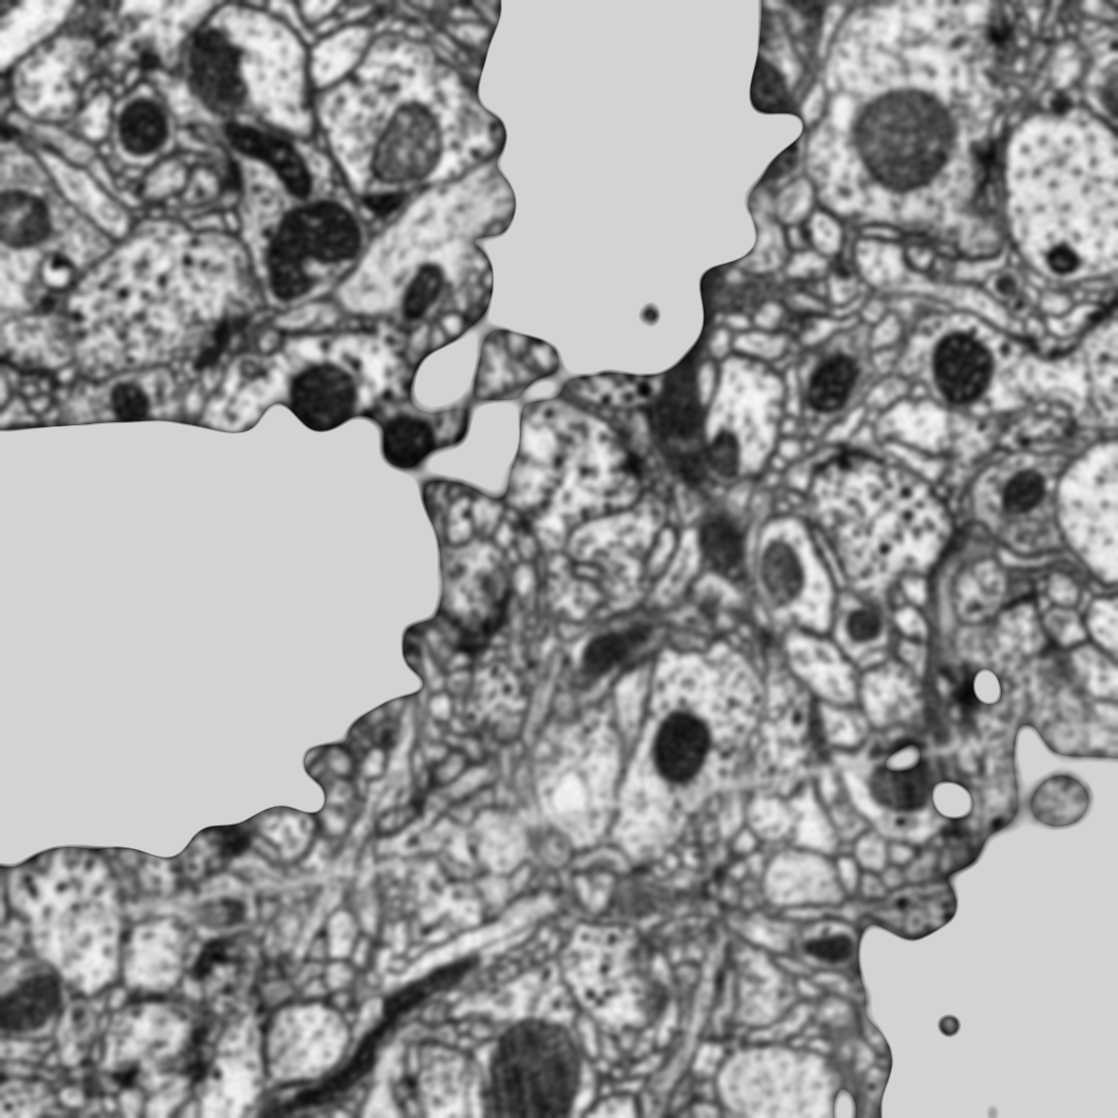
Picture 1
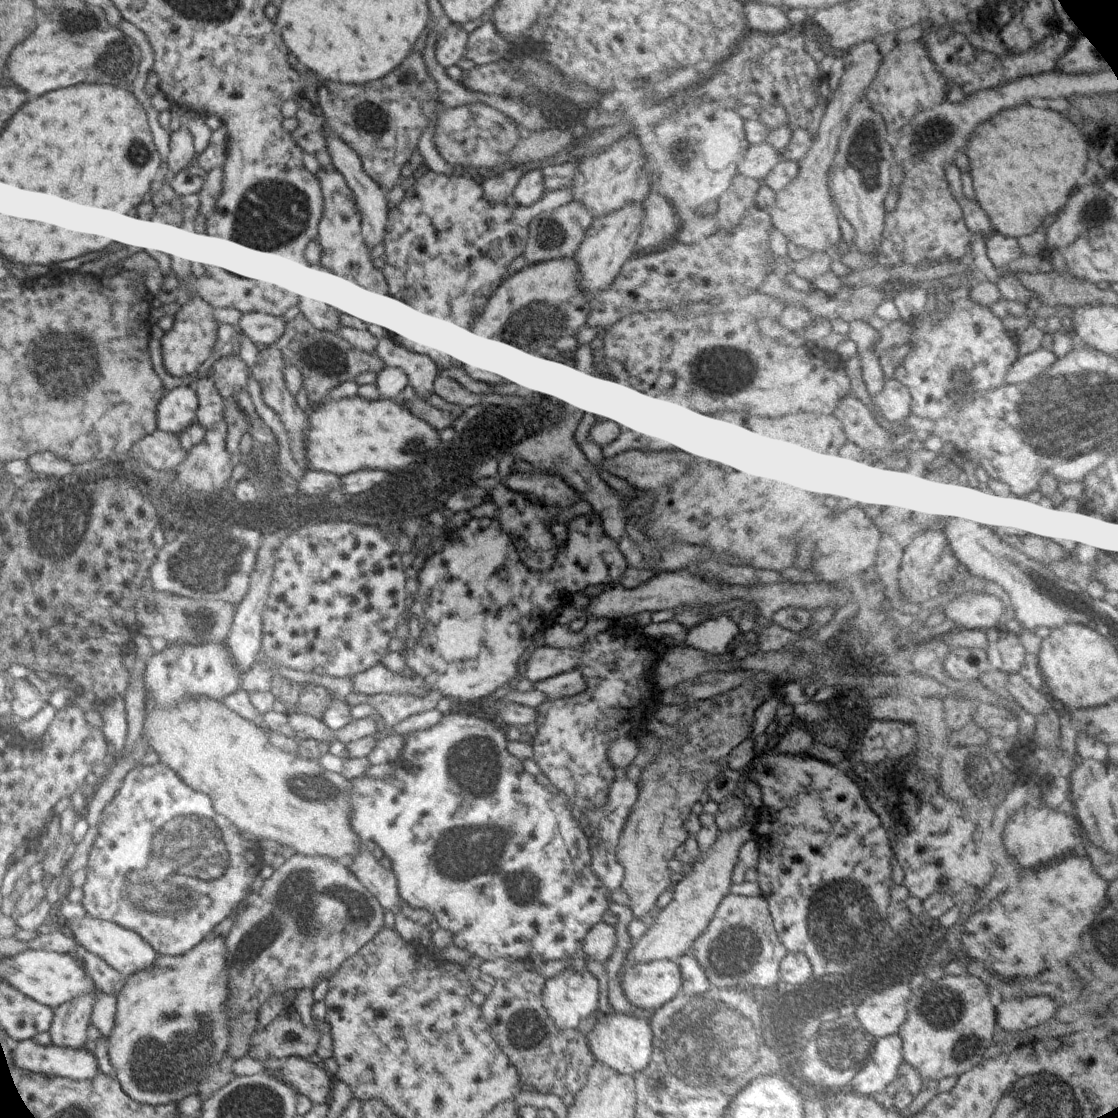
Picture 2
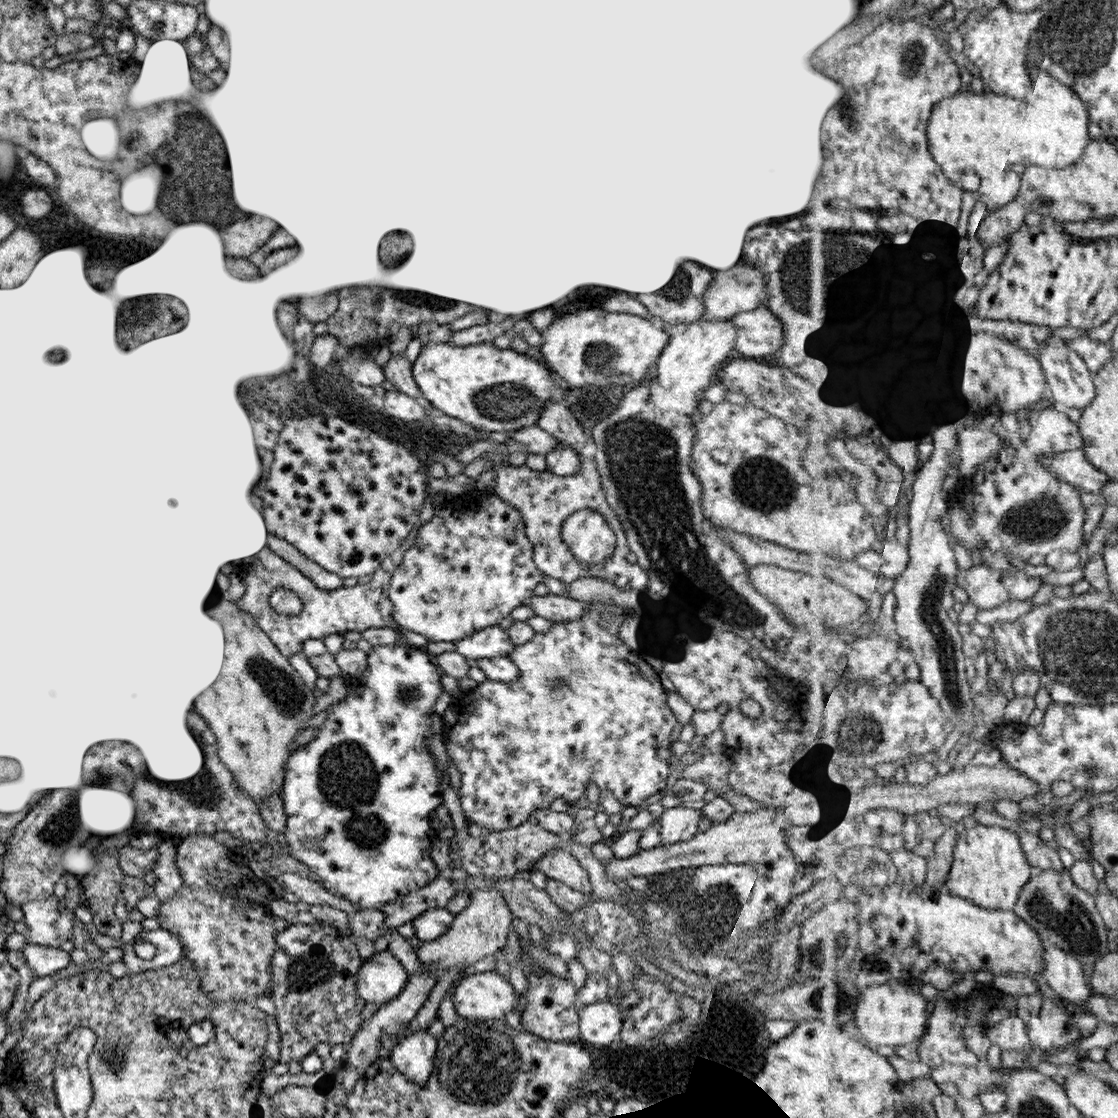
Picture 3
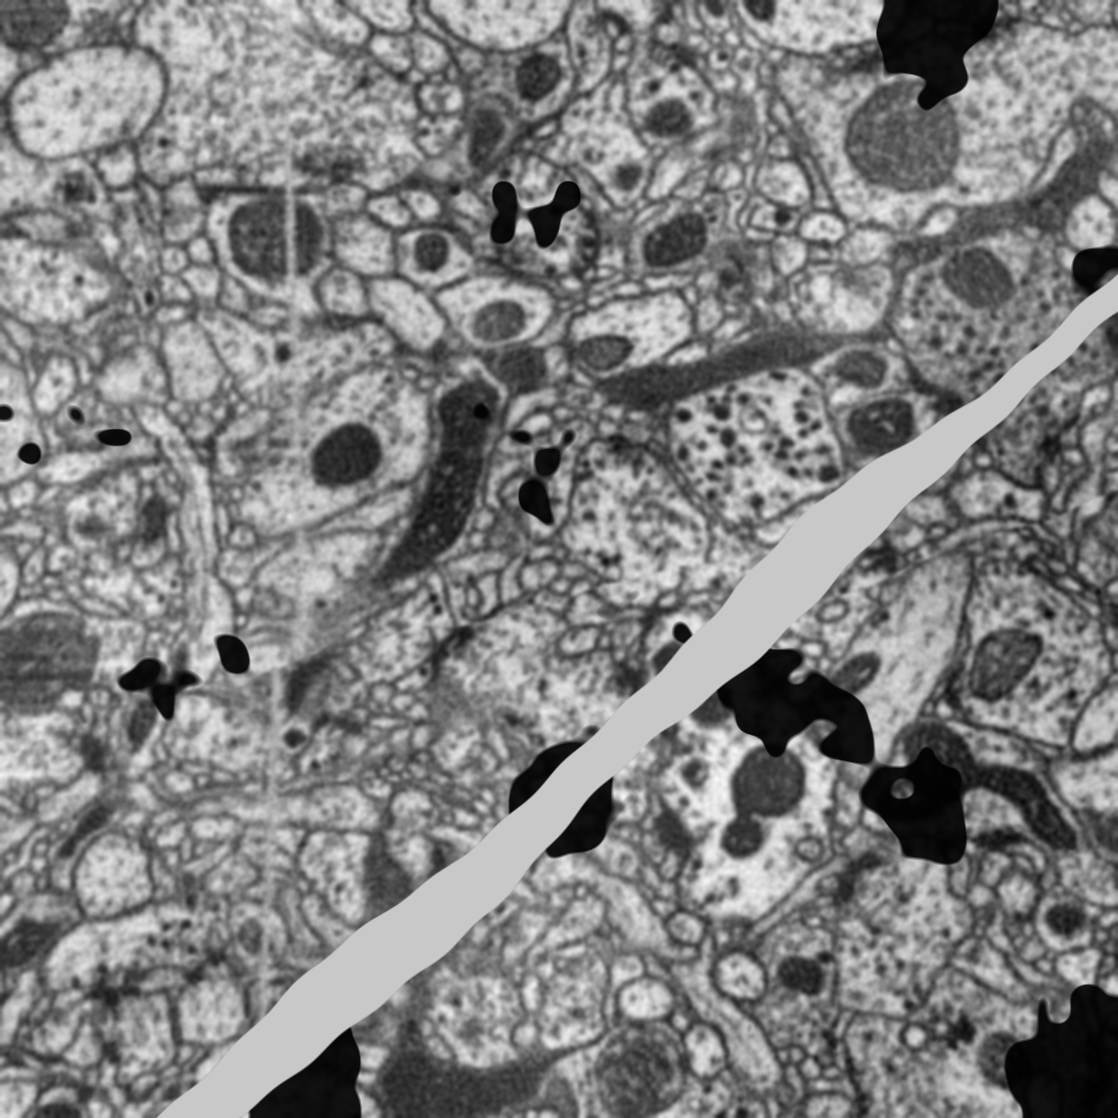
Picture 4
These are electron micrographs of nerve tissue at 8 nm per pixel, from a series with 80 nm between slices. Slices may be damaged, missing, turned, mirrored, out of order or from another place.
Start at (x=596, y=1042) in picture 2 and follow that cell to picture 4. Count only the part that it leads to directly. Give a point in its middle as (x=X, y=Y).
(x=704, y=1051)

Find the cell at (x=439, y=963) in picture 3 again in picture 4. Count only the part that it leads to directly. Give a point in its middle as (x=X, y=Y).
(x=564, y=863)

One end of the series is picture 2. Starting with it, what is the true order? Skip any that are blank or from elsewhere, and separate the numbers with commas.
2, 1, 4, 3

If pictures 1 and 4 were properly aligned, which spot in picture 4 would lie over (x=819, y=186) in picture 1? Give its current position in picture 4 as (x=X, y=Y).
(x=870, y=226)

